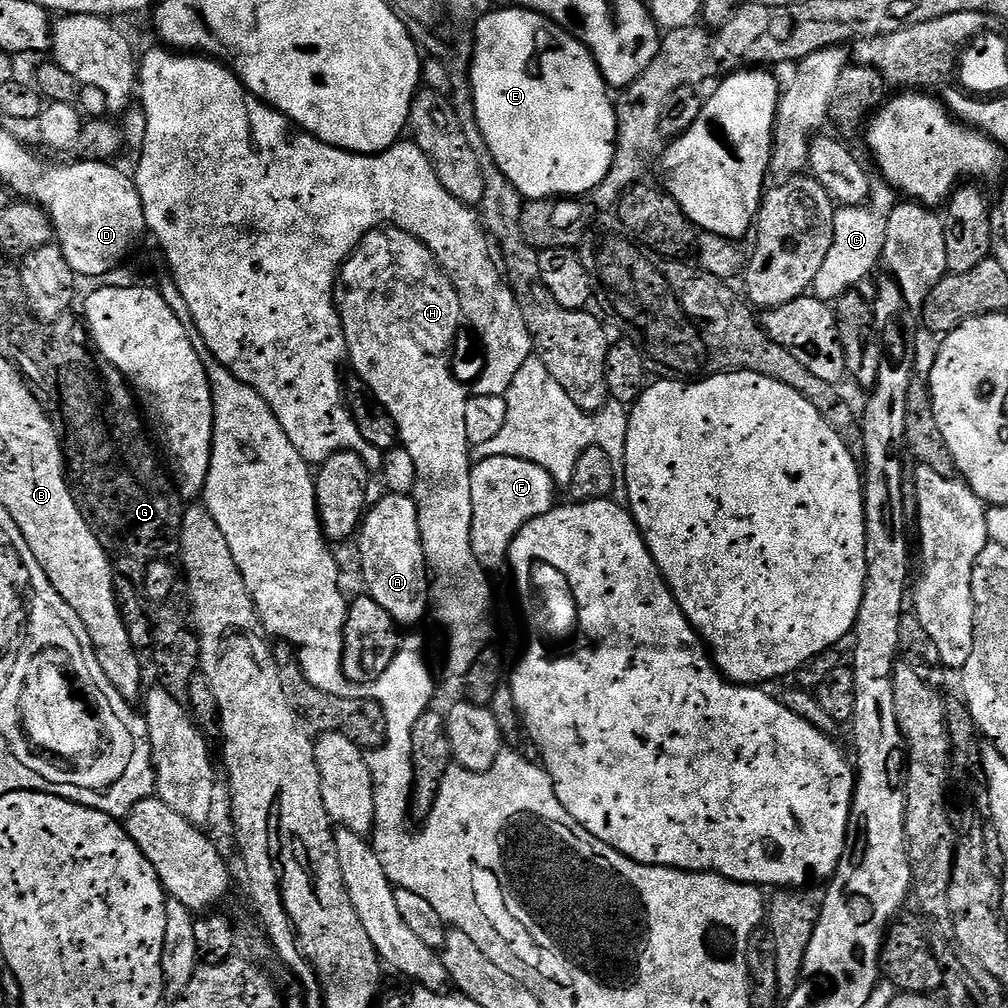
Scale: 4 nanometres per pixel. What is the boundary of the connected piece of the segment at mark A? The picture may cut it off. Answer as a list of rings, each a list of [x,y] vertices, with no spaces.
[[[389,491],[388,496],[384,496],[376,505],[369,507],[367,511],[364,512],[362,519],[358,527],[358,535],[355,537],[354,545],[360,551],[360,572],[364,575],[364,584],[366,587],[367,595],[374,598],[374,602],[378,602],[378,606],[382,606],[382,610],[386,610],[386,614],[390,614],[393,624],[397,626],[403,626],[403,624],[416,624],[420,619],[425,619],[426,613],[430,608],[429,592],[430,592],[430,580],[426,575],[426,565],[424,563],[424,551],[422,550],[422,538],[420,537],[420,527],[418,526],[418,510],[416,509],[416,504],[413,502],[411,495]]]

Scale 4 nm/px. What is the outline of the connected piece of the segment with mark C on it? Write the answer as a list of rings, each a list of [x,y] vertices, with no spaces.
[[[883,187],[869,189],[870,202],[867,208],[862,207],[862,204],[844,204],[844,207],[837,207],[833,211],[832,230],[829,233],[830,249],[827,250],[826,258],[811,286],[812,294],[817,300],[834,302],[841,293],[860,285],[858,283],[873,272],[876,264],[881,263],[889,216],[898,203],[895,189]]]

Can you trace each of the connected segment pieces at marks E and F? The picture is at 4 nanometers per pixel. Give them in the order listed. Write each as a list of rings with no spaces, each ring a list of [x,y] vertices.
[[[513,6],[513,8],[500,8],[497,12],[488,12],[484,17],[477,19],[474,24],[474,43],[472,45],[472,97],[474,98],[474,110],[476,111],[476,125],[482,130],[482,134],[486,138],[486,146],[490,146],[490,154],[494,154],[494,162],[500,166],[502,174],[506,174],[506,178],[510,181],[521,194],[521,197],[527,198],[532,192],[544,192],[549,198],[584,198],[588,191],[601,187],[605,183],[604,175],[608,172],[608,167],[613,167],[616,159],[616,104],[614,100],[608,97],[610,92],[609,85],[604,83],[604,75],[598,70],[598,66],[594,62],[594,58],[586,51],[584,45],[580,44],[569,32],[565,32],[553,20],[549,20],[547,16],[540,12],[533,12],[531,8],[521,8]]]
[[[498,456],[477,460],[470,474],[470,542],[472,552],[485,570],[493,570],[506,560],[509,545],[517,533],[535,516],[549,512],[557,503],[558,487],[542,466],[520,457]]]

